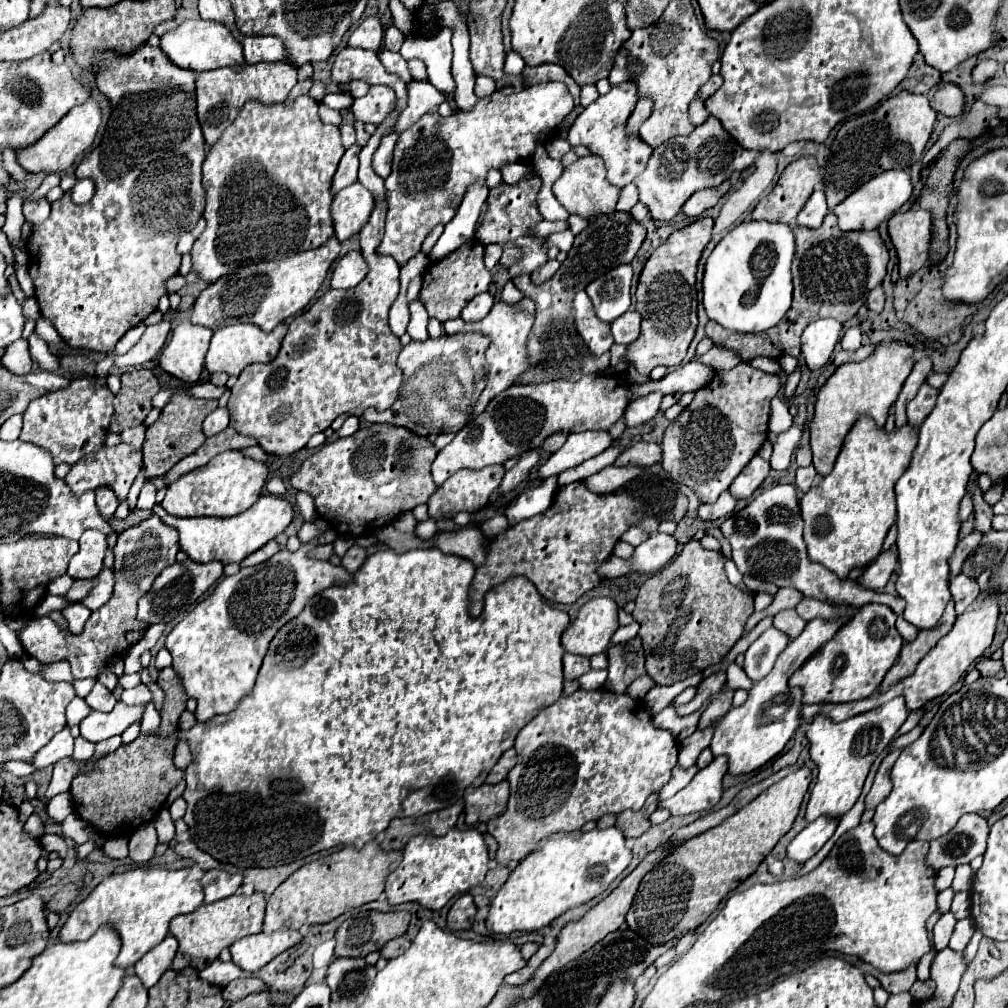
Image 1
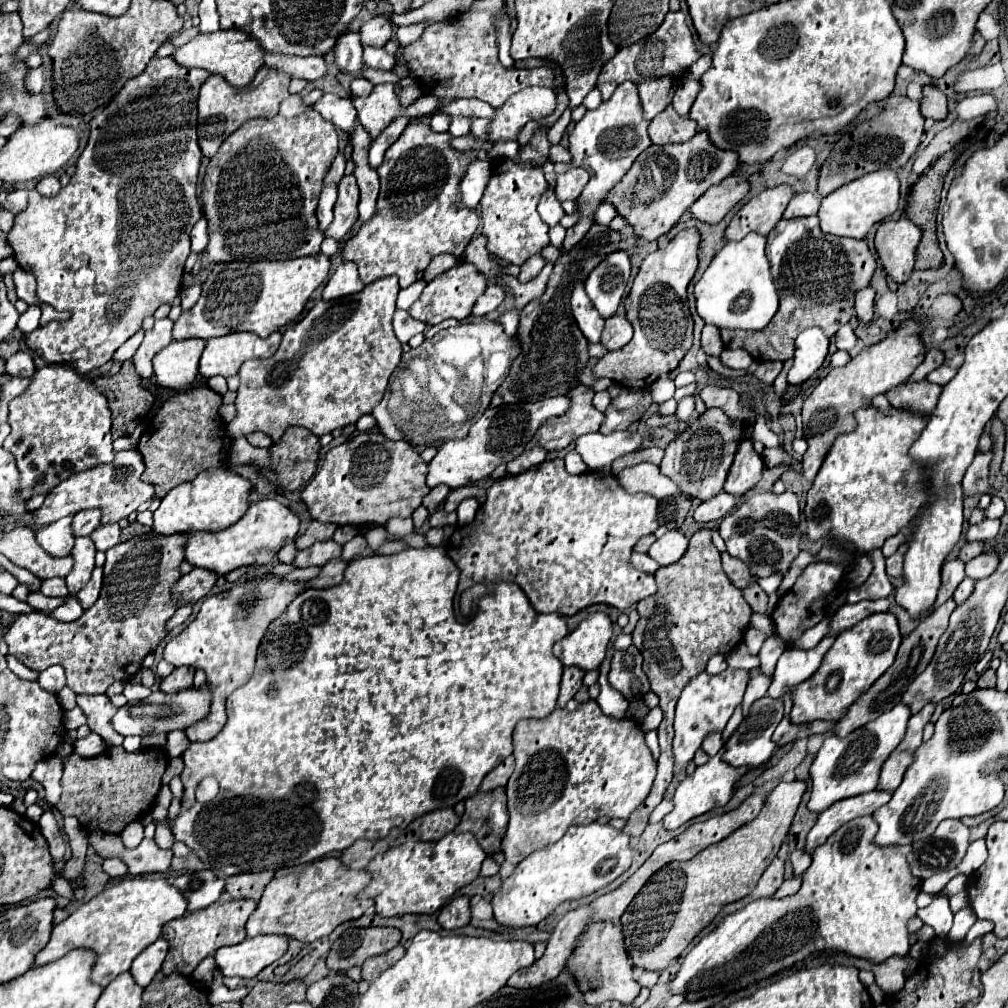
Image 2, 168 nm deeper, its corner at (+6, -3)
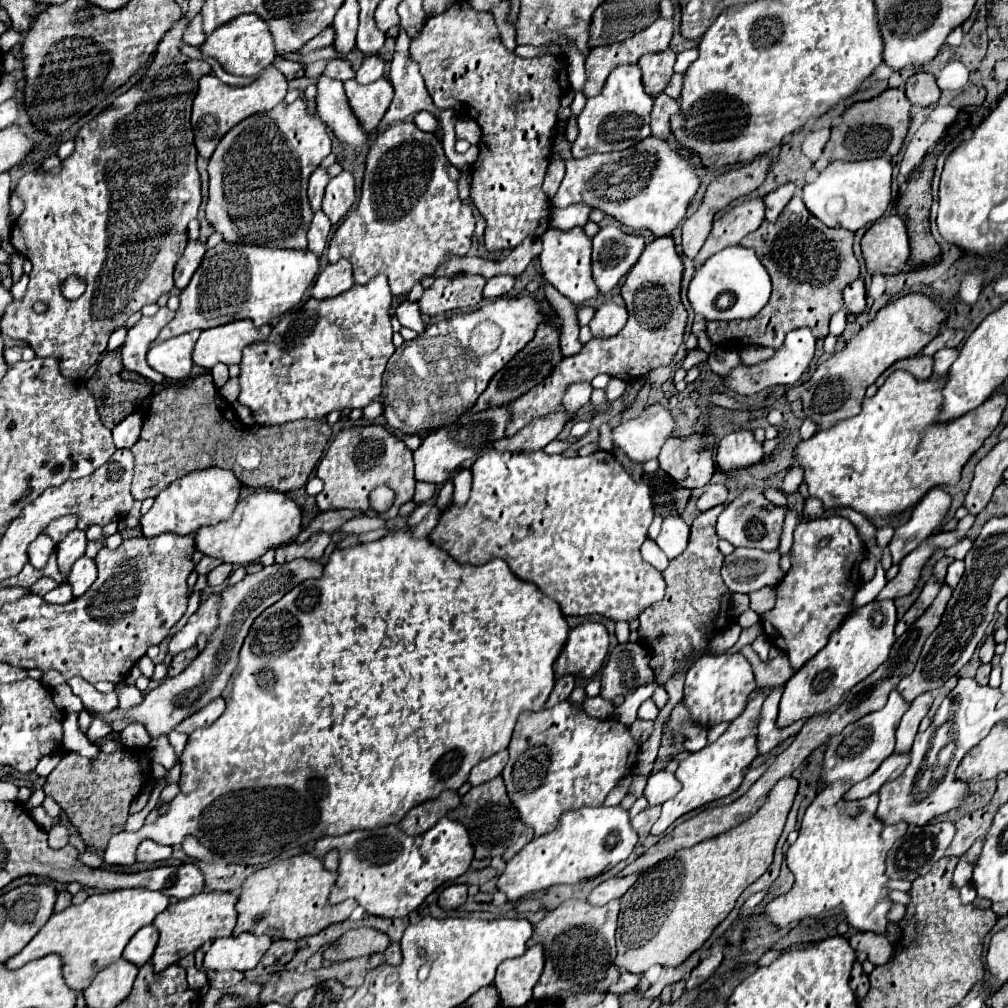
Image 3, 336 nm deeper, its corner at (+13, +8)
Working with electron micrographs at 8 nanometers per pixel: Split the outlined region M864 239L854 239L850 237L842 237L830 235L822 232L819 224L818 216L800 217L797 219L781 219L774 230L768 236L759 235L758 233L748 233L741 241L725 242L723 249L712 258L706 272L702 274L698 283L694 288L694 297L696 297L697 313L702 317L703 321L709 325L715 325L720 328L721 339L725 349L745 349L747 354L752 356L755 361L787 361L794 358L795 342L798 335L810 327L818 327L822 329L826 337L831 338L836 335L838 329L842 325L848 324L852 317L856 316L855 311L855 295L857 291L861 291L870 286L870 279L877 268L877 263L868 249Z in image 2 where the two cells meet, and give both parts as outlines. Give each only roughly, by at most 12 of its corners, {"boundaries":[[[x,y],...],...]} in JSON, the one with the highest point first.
{"boundaries":[[[781,219],[765,253],[779,296],[757,332],[721,330],[755,361],[836,335],[877,263],[864,239]],[[766,236],[725,242],[694,288],[720,330],[757,332],[779,296]]]}

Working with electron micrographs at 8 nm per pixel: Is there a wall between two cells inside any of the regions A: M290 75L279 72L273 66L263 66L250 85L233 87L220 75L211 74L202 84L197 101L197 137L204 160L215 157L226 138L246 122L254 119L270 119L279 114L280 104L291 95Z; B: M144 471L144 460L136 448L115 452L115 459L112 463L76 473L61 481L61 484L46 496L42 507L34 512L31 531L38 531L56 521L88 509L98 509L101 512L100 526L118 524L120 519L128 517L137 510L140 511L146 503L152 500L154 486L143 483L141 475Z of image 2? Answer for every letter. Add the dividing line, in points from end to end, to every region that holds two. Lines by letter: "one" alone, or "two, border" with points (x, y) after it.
A: one
B: one

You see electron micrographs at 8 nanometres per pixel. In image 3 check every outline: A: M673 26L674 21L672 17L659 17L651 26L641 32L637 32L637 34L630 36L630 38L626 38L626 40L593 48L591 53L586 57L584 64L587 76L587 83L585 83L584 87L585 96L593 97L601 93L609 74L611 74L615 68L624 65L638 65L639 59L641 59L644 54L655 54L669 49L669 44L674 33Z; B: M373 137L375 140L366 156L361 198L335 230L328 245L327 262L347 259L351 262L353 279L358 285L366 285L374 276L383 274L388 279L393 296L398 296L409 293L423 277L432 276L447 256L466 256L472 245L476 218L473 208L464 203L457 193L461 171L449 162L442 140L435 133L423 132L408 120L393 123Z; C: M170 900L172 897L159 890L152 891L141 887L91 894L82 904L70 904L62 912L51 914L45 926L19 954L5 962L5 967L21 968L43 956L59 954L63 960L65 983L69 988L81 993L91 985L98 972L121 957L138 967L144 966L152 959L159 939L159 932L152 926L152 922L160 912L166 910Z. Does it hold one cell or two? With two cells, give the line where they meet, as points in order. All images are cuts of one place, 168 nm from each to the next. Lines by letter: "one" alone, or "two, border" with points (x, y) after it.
A: one
B: one
C: two, border (151, 925), (144, 925), (130, 938), (122, 952), (122, 956)

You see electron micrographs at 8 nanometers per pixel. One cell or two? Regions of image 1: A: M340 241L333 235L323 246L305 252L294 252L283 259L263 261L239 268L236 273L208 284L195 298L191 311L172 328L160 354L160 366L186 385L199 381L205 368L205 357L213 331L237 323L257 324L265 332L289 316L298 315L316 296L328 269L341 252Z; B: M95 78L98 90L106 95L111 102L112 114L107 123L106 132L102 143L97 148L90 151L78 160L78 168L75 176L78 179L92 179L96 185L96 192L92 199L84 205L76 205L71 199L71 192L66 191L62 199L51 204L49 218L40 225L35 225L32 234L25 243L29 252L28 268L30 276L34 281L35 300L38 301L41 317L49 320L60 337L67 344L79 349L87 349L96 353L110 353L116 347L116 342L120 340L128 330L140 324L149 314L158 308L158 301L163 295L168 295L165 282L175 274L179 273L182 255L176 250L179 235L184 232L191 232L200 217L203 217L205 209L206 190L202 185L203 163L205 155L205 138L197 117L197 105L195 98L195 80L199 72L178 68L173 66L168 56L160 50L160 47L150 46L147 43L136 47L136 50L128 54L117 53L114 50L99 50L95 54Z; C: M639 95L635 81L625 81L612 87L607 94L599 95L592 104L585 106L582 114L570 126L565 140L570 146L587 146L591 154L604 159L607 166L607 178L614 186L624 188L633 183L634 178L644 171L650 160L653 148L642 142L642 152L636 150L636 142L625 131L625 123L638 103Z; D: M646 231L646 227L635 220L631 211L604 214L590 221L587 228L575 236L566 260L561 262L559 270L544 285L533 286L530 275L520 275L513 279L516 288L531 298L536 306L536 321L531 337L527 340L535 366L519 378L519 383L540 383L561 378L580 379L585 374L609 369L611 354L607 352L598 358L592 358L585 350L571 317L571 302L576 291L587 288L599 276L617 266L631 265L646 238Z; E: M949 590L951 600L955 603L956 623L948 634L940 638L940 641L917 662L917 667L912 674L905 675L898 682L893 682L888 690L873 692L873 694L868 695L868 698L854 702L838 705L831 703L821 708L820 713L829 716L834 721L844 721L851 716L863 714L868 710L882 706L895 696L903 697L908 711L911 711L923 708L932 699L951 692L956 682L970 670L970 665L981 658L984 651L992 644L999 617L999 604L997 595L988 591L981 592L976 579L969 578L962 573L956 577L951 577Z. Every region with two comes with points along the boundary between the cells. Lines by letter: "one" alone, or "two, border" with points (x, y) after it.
A: two, border (186, 315), (195, 323), (206, 325), (212, 331)
B: one
C: one
D: one
E: two, border (982, 592), (961, 614), (957, 615)

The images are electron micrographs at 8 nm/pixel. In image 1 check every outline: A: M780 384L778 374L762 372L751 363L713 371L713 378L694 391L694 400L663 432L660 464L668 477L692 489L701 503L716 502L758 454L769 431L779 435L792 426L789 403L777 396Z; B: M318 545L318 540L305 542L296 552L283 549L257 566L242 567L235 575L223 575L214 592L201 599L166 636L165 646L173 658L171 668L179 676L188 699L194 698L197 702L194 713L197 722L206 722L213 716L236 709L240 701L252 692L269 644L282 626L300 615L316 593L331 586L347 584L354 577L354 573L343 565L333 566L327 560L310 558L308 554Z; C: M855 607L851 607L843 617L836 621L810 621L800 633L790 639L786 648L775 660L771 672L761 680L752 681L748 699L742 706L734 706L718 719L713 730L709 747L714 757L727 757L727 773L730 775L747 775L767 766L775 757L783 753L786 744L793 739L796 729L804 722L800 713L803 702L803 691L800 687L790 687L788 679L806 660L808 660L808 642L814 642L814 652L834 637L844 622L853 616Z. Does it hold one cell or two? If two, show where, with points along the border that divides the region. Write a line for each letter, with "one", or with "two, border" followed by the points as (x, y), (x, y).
A: two, border (776, 394), (770, 401), (769, 430)
B: one
C: one

